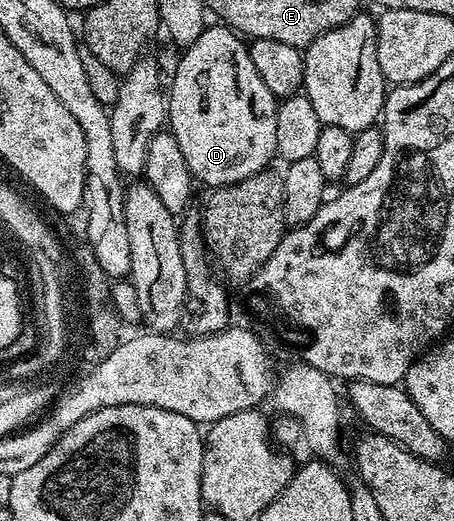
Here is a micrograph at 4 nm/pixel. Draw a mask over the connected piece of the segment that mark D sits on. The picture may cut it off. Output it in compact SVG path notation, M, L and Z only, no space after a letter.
M223 23L209 24L198 39L188 45L180 54L180 62L172 73L172 89L166 93L166 125L182 147L182 159L197 182L207 187L236 185L255 173L263 173L276 157L278 143L278 119L276 107L278 98L262 83L262 75L250 59L245 38Z

